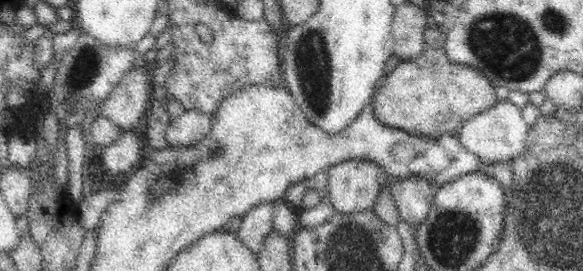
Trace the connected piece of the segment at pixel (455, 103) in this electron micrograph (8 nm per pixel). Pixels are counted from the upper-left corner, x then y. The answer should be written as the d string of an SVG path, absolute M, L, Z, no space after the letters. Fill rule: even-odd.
M432 24L426 32L428 49L425 54L421 58L400 63L393 73L386 78L385 84L381 87L382 89L374 95L374 113L383 124L415 135L455 134L458 136L467 121L499 103L495 87L481 71L471 65L454 63L449 60L444 49L450 31L448 25L438 26Z

